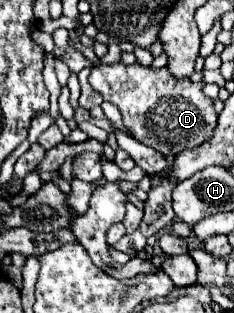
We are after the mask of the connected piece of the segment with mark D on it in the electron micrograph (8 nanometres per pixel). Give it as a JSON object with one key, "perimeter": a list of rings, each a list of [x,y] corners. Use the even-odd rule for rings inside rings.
{"perimeter":[[[122,62],[100,64],[100,66],[92,66],[92,70],[90,70],[90,84],[92,84],[92,88],[96,92],[102,94],[104,100],[108,100],[108,102],[112,102],[114,106],[120,108],[124,124],[126,124],[126,128],[130,128],[130,132],[134,134],[136,140],[140,140],[146,146],[156,148],[164,156],[180,154],[186,148],[194,148],[194,146],[206,142],[212,136],[214,128],[216,128],[218,114],[214,112],[214,102],[208,96],[204,96],[202,82],[192,84],[188,78],[178,80],[166,68],[152,70],[150,66],[140,66],[140,64],[126,66]]]}

